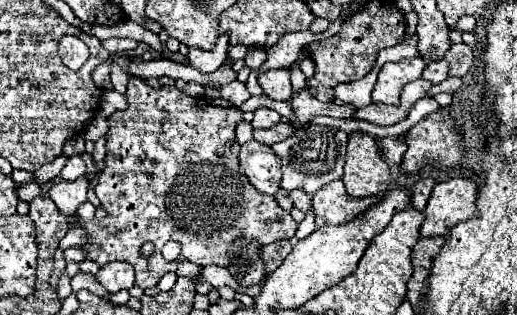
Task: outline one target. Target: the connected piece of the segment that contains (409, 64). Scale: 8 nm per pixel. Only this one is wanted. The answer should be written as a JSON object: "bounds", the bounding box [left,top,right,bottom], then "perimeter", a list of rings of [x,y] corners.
{"bounds":[373,58,425,104],"perimeter":[[[403,58],[399,62],[387,62],[379,70],[379,80],[373,88],[373,102],[383,104],[399,104],[401,88],[407,82],[413,82],[421,78],[421,72],[425,68],[423,58]]]}

